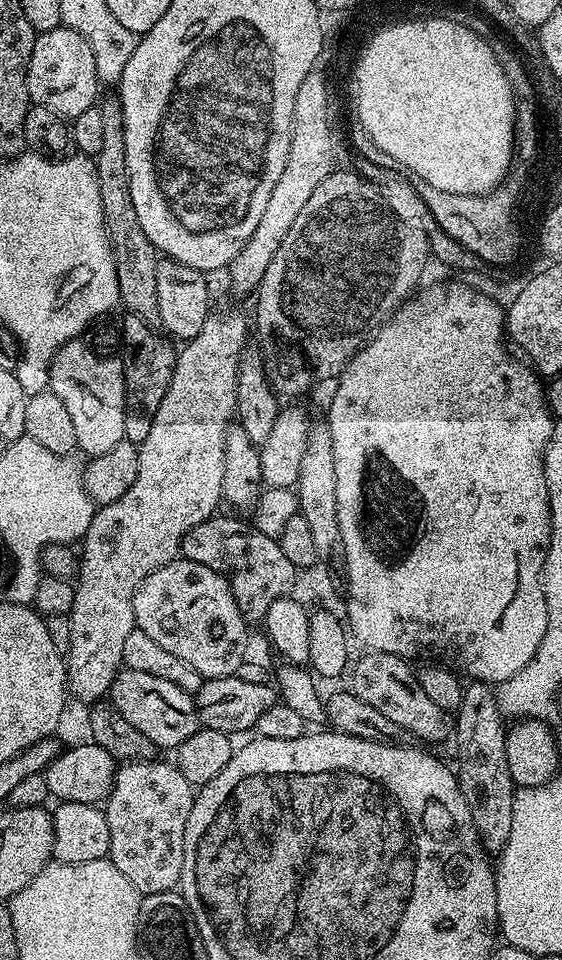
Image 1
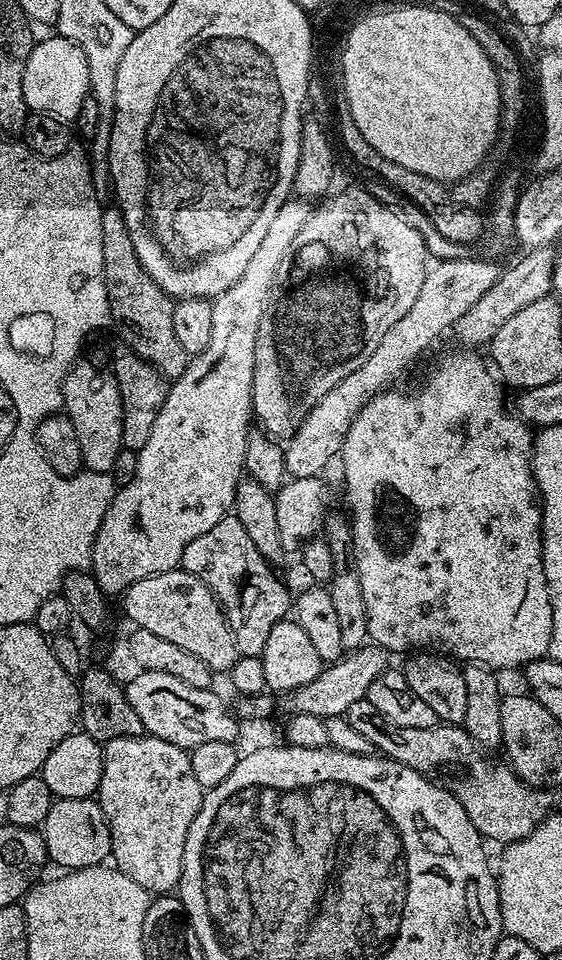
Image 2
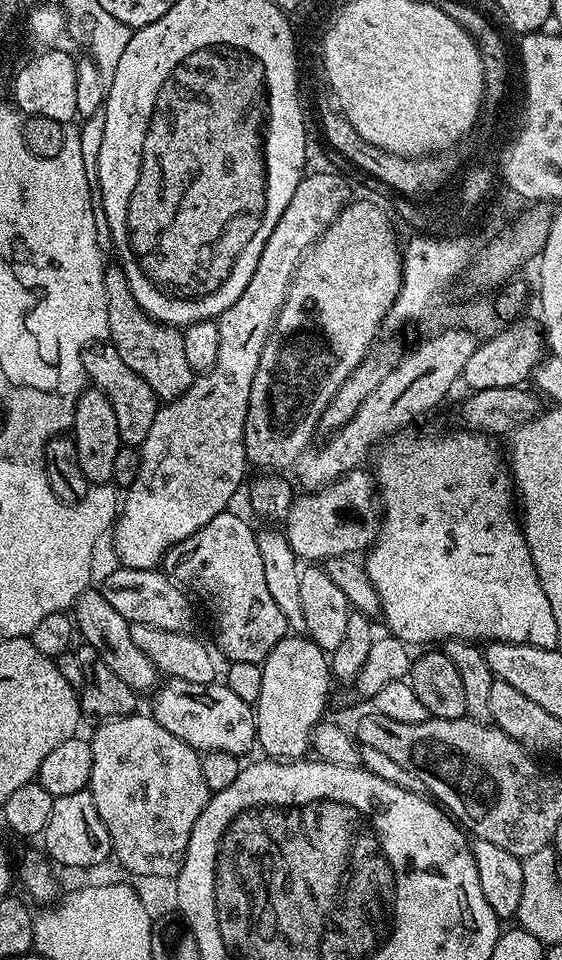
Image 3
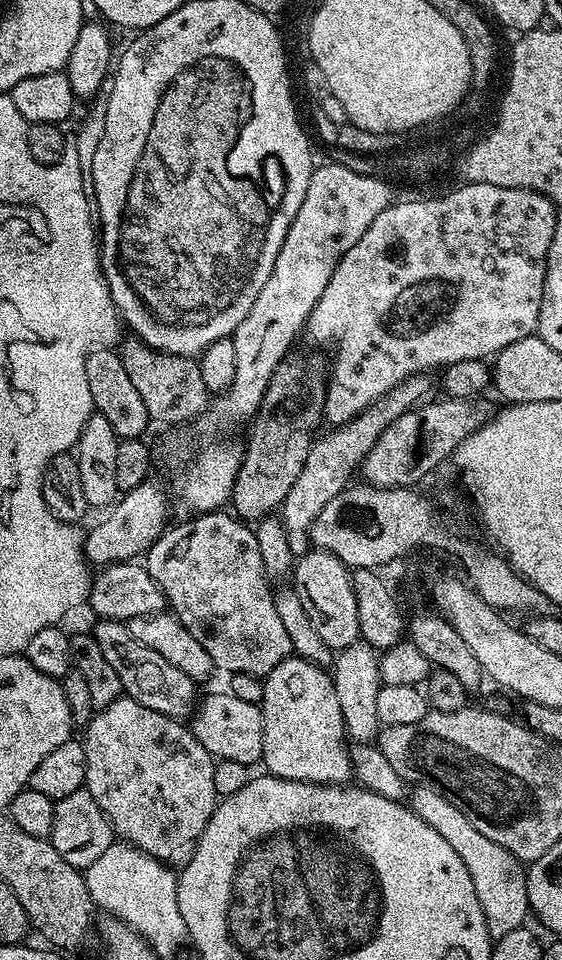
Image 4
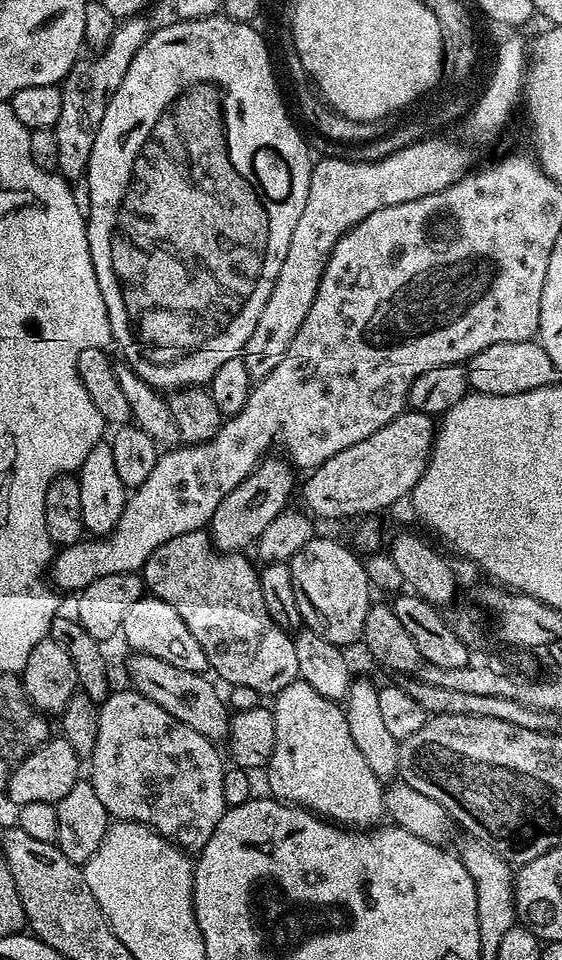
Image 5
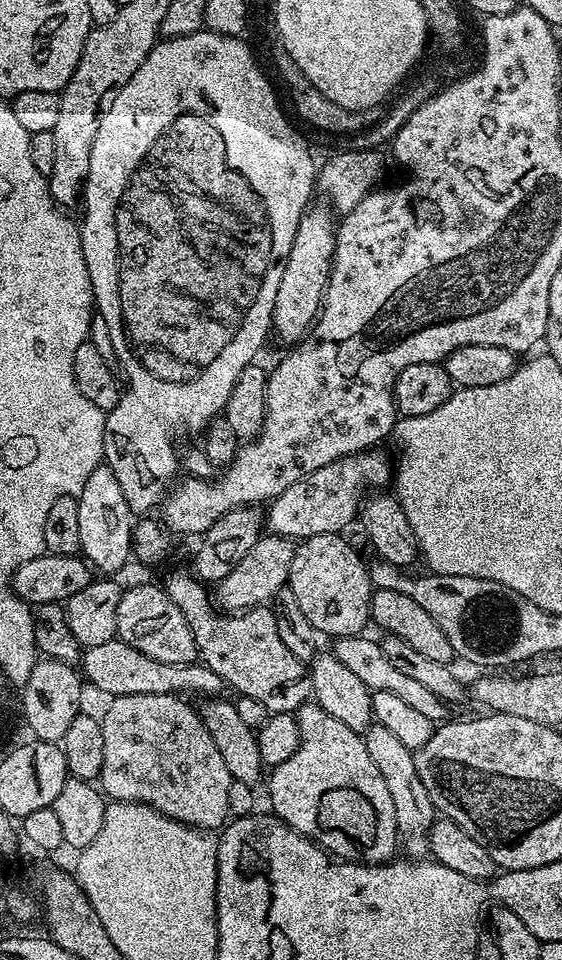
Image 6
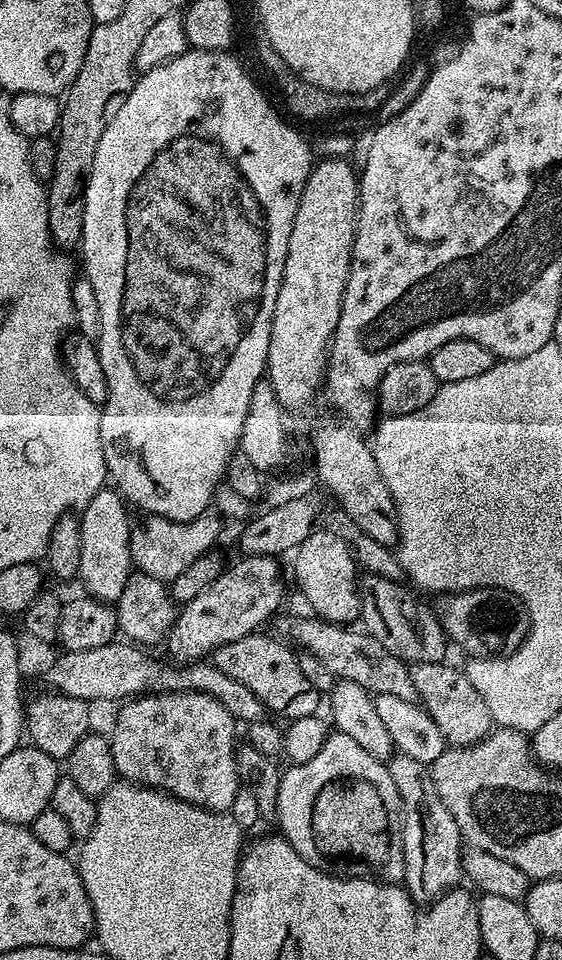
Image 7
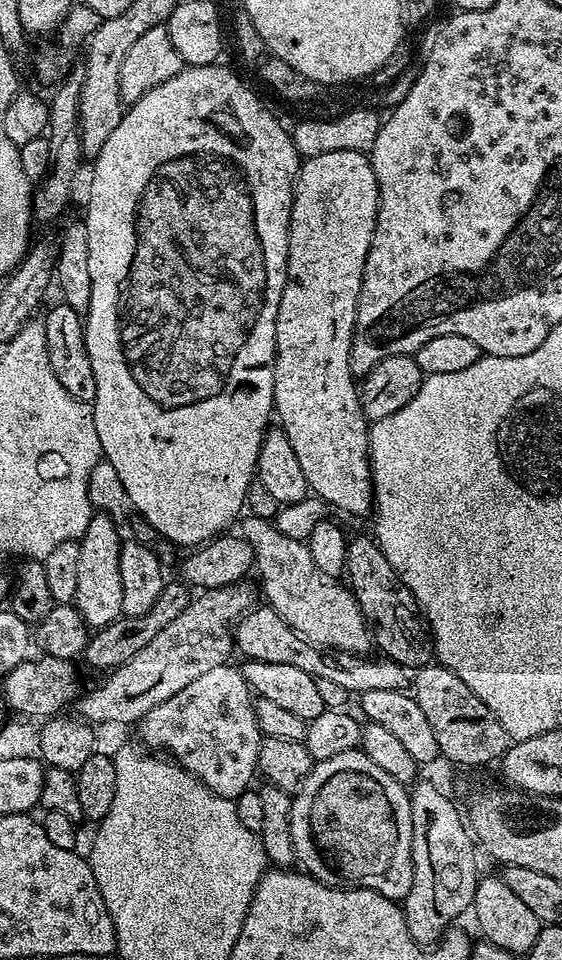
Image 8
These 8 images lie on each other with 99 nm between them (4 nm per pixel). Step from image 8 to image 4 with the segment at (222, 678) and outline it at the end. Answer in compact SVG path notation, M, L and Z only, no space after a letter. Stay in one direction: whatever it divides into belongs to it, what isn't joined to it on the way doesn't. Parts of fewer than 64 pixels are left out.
M126 695L99 709L83 732L86 754L84 787L94 802L98 802L102 814L106 814L113 833L123 843L133 844L173 870L184 868L190 862L196 843L202 838L202 830L206 830L206 822L210 822L218 803L214 790L216 760L206 746L194 738L191 727L166 714L158 714L158 710L150 710L150 706L142 706Z

